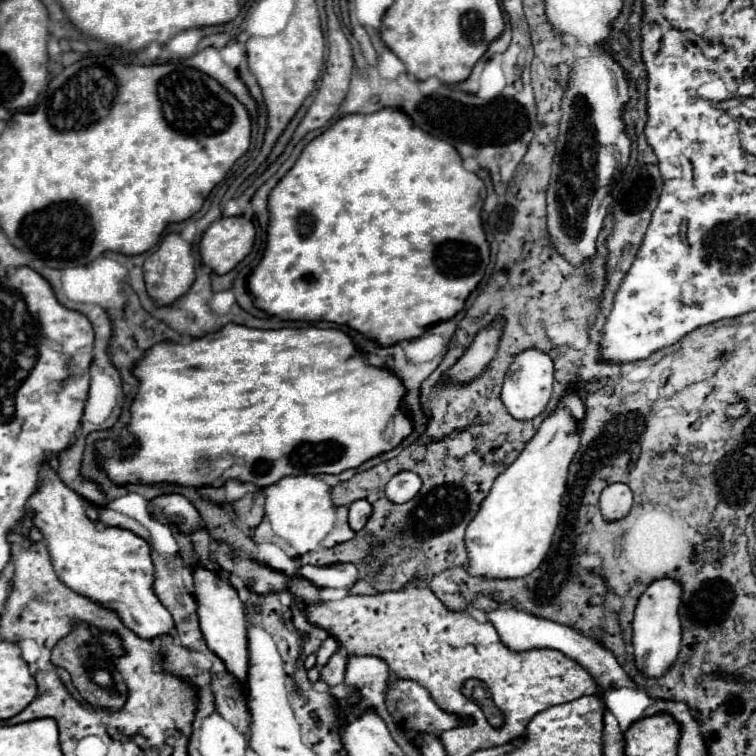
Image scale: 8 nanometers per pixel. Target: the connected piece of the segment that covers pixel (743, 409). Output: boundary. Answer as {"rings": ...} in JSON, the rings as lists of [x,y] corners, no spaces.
{"rings":[[[738,398],[736,402],[732,402],[732,404],[728,404],[728,408],[726,408],[726,418],[732,418],[732,420],[738,420],[738,418],[742,418],[742,416],[746,416],[746,412],[748,412],[748,404],[746,404],[746,400],[742,400],[742,398]]]}

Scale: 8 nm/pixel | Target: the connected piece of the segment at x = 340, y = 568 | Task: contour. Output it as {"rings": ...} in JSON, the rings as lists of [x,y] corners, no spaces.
{"rings":[[[332,564],[332,566],[302,566],[300,574],[322,588],[344,588],[350,590],[358,582],[358,568],[354,564]]]}

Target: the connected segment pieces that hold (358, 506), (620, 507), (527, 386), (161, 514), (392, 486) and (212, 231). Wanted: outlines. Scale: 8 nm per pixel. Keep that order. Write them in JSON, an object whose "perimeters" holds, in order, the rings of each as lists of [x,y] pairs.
{"perimeters":[[[[356,500],[354,504],[350,504],[350,514],[348,514],[348,518],[350,518],[352,530],[356,530],[356,532],[362,530],[362,528],[366,526],[370,514],[372,514],[370,502],[366,502],[366,500]]],[[[610,484],[602,490],[600,510],[606,520],[618,520],[632,508],[632,490],[628,484]]],[[[538,348],[524,350],[522,354],[518,354],[514,358],[510,370],[506,372],[504,386],[502,386],[502,402],[514,418],[530,420],[546,408],[546,404],[552,396],[552,382],[554,382],[554,362],[552,362],[552,358]]],[[[160,494],[148,502],[148,512],[164,524],[176,524],[184,534],[202,526],[198,510],[182,494]]],[[[400,472],[400,474],[396,474],[388,482],[386,496],[392,502],[396,502],[396,504],[404,504],[404,502],[412,500],[418,494],[420,488],[422,488],[422,480],[420,480],[418,474],[414,474],[414,472]]],[[[242,216],[212,222],[200,240],[200,256],[216,274],[230,272],[254,246],[254,224]]]]}

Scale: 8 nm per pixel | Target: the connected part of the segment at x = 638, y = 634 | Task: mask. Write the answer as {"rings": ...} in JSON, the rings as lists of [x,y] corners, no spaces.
{"rings":[[[662,578],[658,582],[652,582],[646,592],[640,596],[634,620],[632,620],[632,646],[634,646],[634,658],[640,672],[646,676],[660,676],[664,674],[676,660],[680,650],[680,618],[678,618],[678,606],[682,602],[682,586],[674,582],[672,578]]]}

